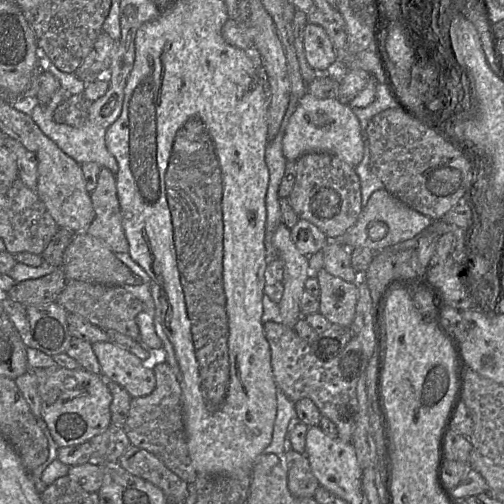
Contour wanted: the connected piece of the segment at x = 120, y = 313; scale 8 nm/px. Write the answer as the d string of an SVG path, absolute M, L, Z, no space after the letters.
M68 280L56 303L68 313L78 314L105 331L114 330L139 342L136 317L144 309L144 304L122 286Z

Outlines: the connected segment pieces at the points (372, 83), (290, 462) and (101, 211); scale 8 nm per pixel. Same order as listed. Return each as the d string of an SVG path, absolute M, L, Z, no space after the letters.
M362 69L347 71L340 80L337 99L349 107L367 107L375 99L377 80Z
M287 449L283 454L290 493L298 498L312 498L320 486L311 471L309 460L305 454Z
M101 167L91 201L95 216L85 232L103 241L115 253L129 253L129 244L124 234L116 175Z

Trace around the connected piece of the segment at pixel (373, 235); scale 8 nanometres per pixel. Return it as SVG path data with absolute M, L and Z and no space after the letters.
M383 188L372 193L356 223L339 238L328 238L327 245L341 244L348 249L368 248L372 251L381 251L417 236L432 222L430 217L411 208Z

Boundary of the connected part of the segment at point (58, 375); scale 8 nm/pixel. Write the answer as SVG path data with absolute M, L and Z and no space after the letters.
M59 367L33 369L38 379L38 393L42 400L41 417L59 447L69 447L89 442L107 430L111 423L112 394L102 375L83 368L69 370Z

